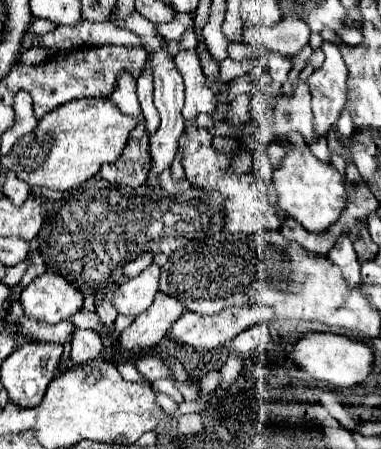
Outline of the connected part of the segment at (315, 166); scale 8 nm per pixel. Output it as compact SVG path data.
M285 149L285 157L273 171L273 189L277 193L279 207L311 233L327 231L339 219L347 203L341 175L329 163L319 161L309 149Z

